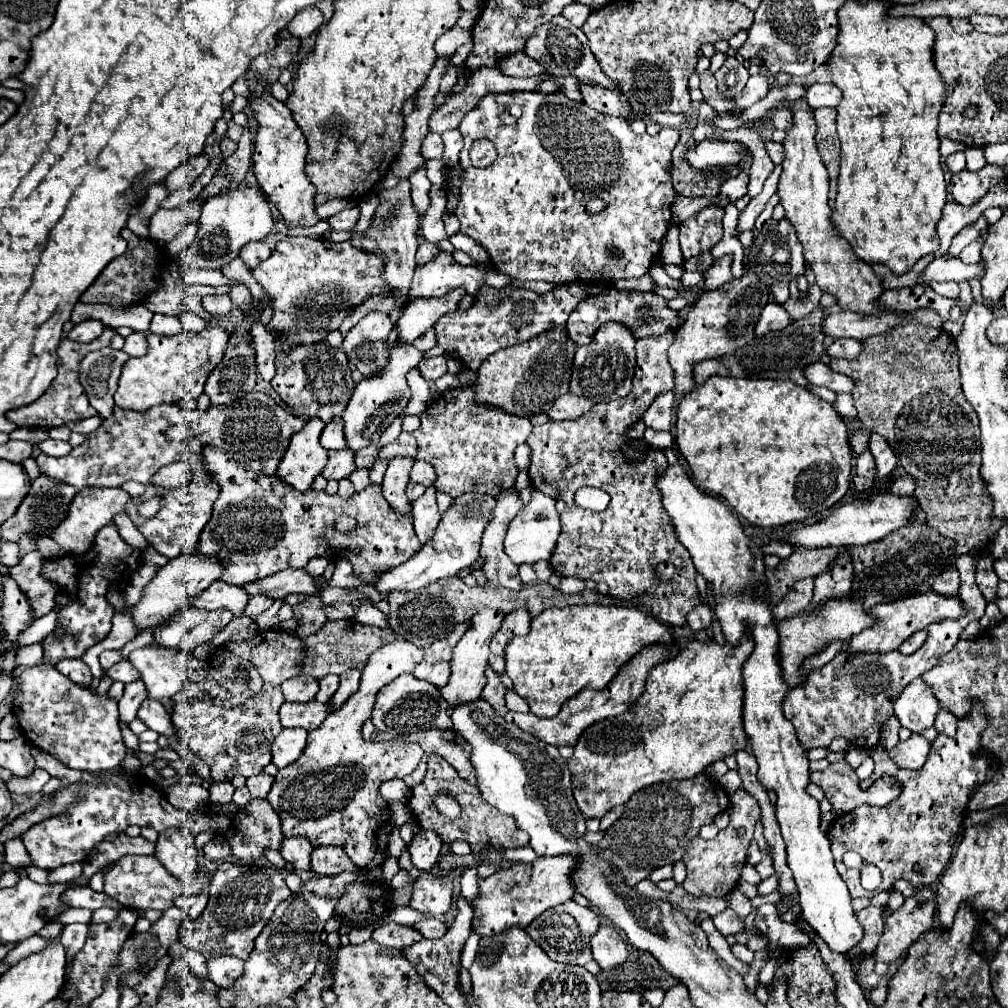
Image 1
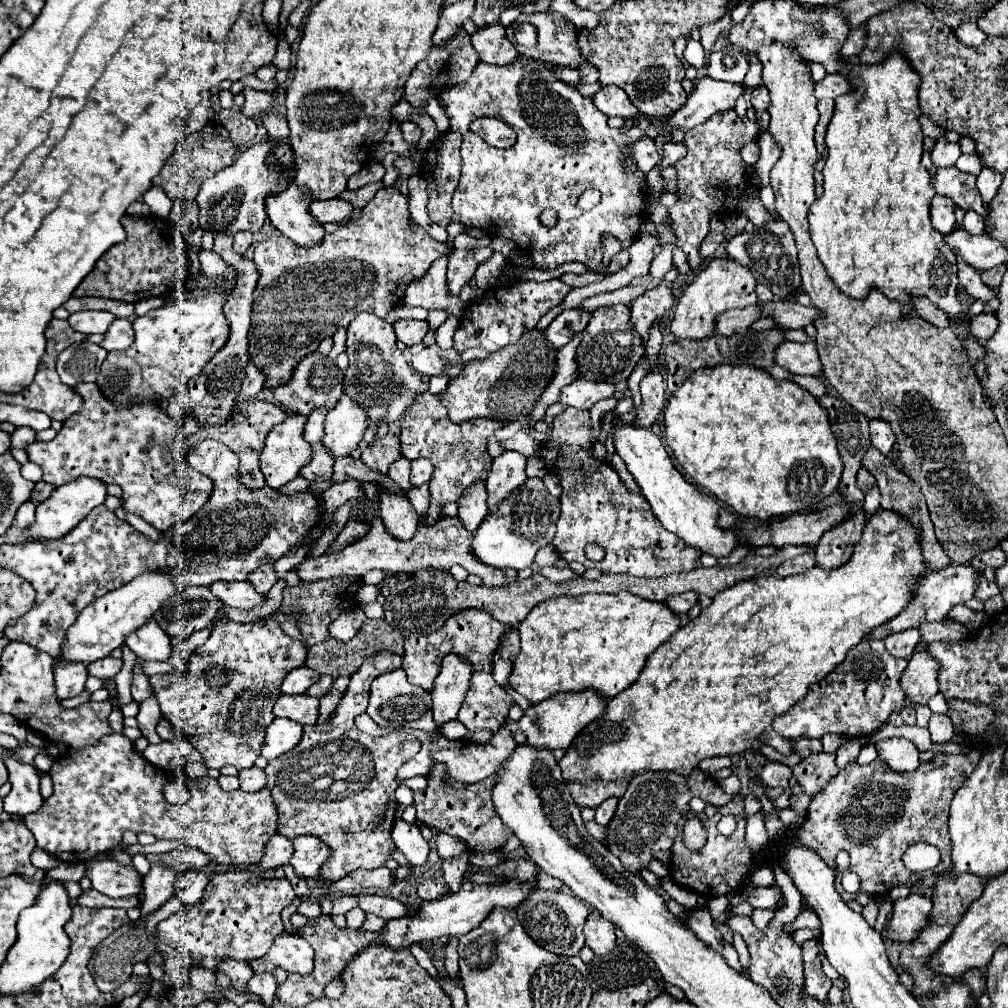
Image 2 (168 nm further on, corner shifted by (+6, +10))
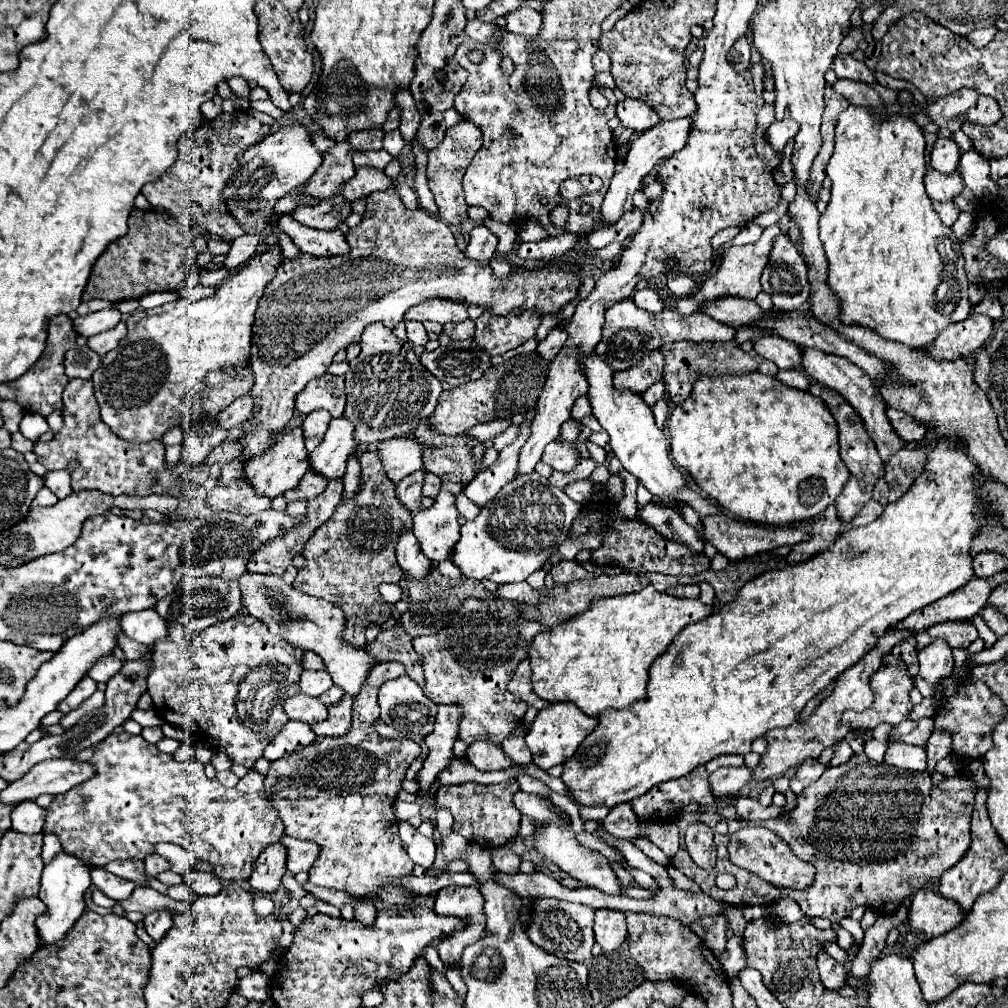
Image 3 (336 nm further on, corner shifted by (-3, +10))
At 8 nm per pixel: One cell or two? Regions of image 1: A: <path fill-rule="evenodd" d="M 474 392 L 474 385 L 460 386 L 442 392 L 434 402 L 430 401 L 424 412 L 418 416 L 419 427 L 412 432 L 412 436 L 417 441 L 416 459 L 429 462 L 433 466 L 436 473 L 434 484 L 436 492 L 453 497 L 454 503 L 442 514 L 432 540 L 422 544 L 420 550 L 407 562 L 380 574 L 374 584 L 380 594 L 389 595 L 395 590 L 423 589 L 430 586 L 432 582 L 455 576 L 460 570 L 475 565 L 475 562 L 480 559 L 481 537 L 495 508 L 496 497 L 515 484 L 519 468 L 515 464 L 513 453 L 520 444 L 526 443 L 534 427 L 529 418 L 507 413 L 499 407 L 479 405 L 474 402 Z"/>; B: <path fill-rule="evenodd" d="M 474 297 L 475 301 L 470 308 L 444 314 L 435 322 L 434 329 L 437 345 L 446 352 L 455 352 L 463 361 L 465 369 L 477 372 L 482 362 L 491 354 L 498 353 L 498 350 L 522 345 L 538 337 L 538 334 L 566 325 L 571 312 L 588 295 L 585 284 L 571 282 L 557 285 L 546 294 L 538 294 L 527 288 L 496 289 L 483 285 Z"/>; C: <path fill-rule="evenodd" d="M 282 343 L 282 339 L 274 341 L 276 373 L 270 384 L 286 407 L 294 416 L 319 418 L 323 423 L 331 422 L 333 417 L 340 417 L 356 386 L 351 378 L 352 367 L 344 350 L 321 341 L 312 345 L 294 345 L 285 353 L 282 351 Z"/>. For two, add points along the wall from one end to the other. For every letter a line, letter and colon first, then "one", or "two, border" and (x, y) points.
A: two, border (495, 497), (486, 493), (466, 492), (454, 499)
B: one
C: one

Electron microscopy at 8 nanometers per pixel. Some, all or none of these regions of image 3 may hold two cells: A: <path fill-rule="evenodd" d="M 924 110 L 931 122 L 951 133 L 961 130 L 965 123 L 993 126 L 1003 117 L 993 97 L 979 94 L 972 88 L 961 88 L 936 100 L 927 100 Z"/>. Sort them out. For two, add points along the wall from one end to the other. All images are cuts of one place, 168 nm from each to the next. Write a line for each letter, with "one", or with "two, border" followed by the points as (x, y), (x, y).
A: one

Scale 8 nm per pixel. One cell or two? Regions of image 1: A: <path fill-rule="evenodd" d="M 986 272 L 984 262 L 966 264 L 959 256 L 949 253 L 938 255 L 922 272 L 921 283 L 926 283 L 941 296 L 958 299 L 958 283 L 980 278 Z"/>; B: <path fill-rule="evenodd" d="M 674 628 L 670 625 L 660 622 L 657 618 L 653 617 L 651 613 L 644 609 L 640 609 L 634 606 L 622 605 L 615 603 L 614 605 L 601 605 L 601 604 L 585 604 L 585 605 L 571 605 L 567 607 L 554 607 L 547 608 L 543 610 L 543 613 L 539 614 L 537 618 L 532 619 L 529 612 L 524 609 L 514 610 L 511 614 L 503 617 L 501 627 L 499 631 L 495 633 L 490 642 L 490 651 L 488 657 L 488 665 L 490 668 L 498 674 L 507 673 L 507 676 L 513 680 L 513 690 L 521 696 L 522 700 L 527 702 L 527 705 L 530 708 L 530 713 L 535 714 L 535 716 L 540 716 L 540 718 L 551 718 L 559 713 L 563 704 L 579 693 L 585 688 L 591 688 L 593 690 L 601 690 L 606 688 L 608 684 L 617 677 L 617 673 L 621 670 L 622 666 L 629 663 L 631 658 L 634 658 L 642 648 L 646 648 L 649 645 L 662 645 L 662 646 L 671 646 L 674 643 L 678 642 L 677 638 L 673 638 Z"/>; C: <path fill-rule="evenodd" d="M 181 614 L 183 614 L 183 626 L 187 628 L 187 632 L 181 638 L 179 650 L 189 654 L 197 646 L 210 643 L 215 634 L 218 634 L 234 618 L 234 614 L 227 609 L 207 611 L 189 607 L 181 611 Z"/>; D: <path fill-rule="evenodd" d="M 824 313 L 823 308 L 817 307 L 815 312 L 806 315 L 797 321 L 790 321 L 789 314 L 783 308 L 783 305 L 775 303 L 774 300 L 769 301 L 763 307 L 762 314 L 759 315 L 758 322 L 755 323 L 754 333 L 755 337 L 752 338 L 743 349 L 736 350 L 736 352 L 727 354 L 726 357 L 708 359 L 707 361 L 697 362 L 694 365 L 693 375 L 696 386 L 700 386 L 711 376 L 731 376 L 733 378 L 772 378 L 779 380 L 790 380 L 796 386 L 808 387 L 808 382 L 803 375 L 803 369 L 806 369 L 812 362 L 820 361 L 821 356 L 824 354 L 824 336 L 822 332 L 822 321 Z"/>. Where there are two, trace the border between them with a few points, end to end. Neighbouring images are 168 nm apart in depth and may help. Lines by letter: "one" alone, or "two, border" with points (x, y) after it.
A: two, border (957, 283), (952, 280), (933, 280), (927, 284)
B: two, border (531, 618), (528, 632), (524, 635), (515, 636), (504, 649), (503, 660), (506, 671)
C: one
D: two, border (790, 321), (781, 329), (755, 337)

